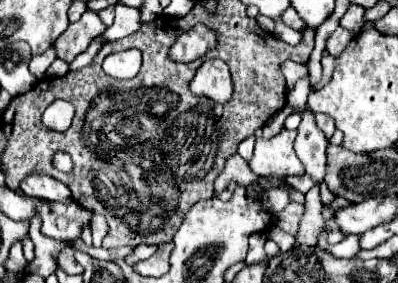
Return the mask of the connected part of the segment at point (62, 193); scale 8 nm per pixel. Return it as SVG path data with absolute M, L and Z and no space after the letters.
M30 174L20 184L20 188L26 196L38 196L52 202L72 202L72 194L68 192L68 188L46 174Z

